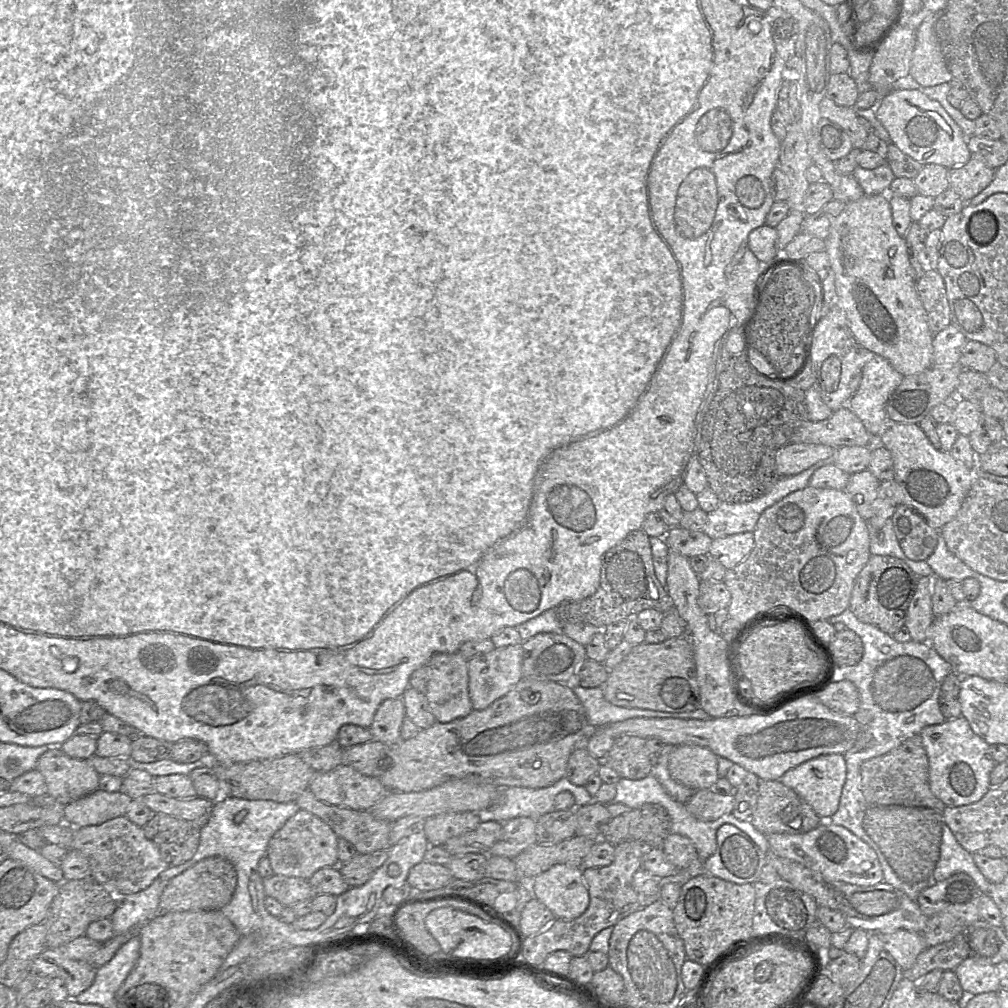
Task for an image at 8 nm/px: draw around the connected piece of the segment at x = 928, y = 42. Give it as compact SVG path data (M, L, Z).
M925 19L916 30L916 43L909 75L921 86L949 83L953 77L934 31L935 22Z

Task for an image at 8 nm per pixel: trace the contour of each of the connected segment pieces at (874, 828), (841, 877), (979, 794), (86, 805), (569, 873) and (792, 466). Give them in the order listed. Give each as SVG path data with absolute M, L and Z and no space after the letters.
M869 806L863 828L879 846L889 865L904 882L915 884L933 876L940 857L943 812L927 807Z
M823 820L816 828L803 834L773 833L767 835L769 850L819 872L824 879L859 886L873 886L884 881L877 854L866 842L847 828Z
M960 716L942 724L924 727L920 736L929 760L929 785L946 806L963 806L979 801L990 788L990 774L996 765L991 746L976 735Z
M100 789L62 807L63 822L71 827L100 825L124 816L132 799L122 792L105 792Z
M558 864L539 874L529 883L535 899L555 916L574 920L589 905L589 893L579 866Z
M788 443L777 450L775 461L780 477L796 475L818 461L831 461L835 448L815 443Z

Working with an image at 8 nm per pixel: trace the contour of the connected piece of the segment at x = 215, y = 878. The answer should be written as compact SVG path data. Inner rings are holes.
M220 856L204 858L167 882L159 901L160 912L221 910L233 897L237 873L233 864Z

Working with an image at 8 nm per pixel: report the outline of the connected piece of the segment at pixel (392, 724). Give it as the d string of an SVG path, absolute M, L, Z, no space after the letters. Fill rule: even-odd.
M402 698L384 700L377 708L369 727L373 739L388 746L400 741L400 731L405 715Z

